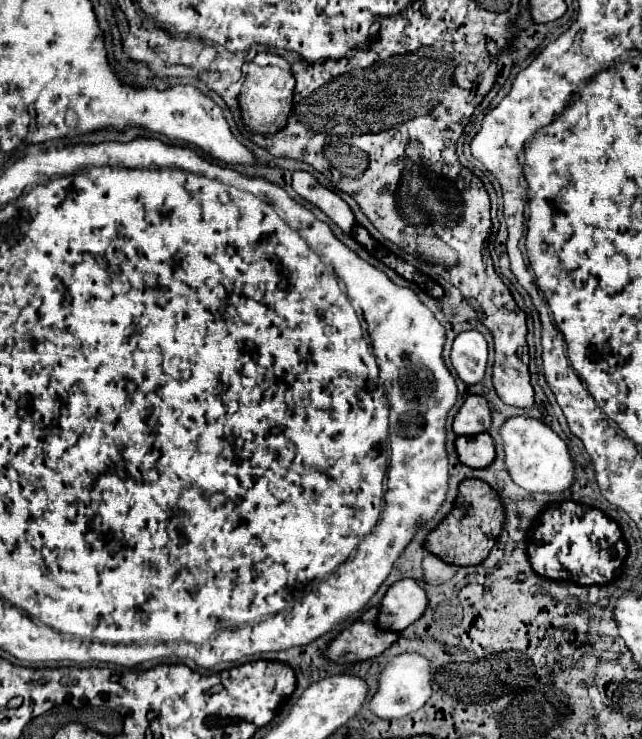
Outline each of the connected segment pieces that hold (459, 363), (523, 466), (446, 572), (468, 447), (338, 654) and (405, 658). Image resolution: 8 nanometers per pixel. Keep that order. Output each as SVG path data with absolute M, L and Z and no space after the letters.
M462 331L450 351L452 365L466 385L476 385L484 379L488 361L488 343L480 331Z
M532 417L508 419L500 435L504 439L506 469L516 485L530 493L564 493L576 481L576 463L568 451L568 445L544 423Z
M428 553L428 555L424 557L422 567L424 567L426 581L428 581L428 583L434 583L434 585L450 581L450 579L456 575L456 571L458 571L456 565L444 563L444 559L440 559L440 557L432 555L432 553Z
M478 433L472 437L458 437L454 443L458 449L458 457L464 465L480 469L488 467L496 459L494 441L488 433Z
M358 619L348 629L344 629L326 649L326 657L336 663L354 663L382 655L400 633L384 631L376 621Z
M402 653L394 657L382 671L378 691L370 701L370 709L374 715L382 719L396 719L406 717L418 711L432 695L432 681L430 681L430 661L418 653Z

